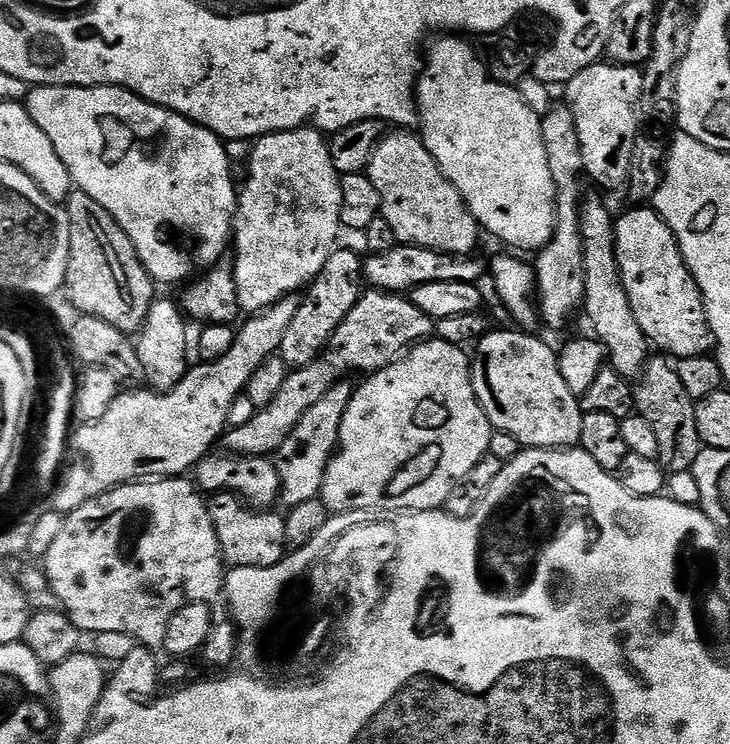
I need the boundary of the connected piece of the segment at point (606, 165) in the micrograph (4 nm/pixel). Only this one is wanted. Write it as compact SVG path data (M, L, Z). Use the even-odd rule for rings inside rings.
M593 62L589 68L583 68L569 79L566 91L568 109L574 114L574 123L578 126L578 142L582 146L585 177L591 183L593 180L600 188L623 189L628 183L634 158L634 142L642 128L640 99L644 97L644 72L639 67L631 68L625 64Z

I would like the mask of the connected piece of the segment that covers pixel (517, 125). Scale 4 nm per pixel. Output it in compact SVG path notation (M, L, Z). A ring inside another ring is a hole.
M444 34L441 35L444 36L441 38L440 41L437 42L436 45L433 46L432 49L428 52L428 65L423 65L422 71L419 73L418 76L418 83L416 85L416 107L418 109L418 132L419 135L422 137L424 145L426 146L426 150L430 150L430 154L435 158L435 160L438 162L438 166L442 170L442 174L447 178L447 180L450 181L453 186L455 186L456 189L460 191L462 194L462 198L466 202L466 206L470 210L470 214L474 214L474 218L477 220L478 223L480 223L481 229L485 233L488 232L492 236L497 236L498 239L501 240L504 244L509 244L509 249L512 250L518 250L514 248L533 248L533 250L539 250L541 248L546 247L547 244L552 241L552 235L554 234L554 226L556 225L556 187L554 186L554 178L550 175L550 166L546 163L546 146L542 146L542 126L540 125L540 117L536 116L534 114L534 110L530 110L530 106L526 106L526 102L523 100L523 98L520 97L519 91L513 85L510 84L502 84L499 80L492 79L490 75L490 68L487 63L483 64L482 61L480 61L480 56L478 53L476 53L476 48L472 44L467 44L466 41L463 40L463 35L460 34Z

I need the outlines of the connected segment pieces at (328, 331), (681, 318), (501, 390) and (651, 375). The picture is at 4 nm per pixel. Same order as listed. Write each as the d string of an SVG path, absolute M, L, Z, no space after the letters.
M343 246L337 247L330 254L330 258L326 258L326 266L322 266L316 279L303 293L298 314L294 314L290 327L286 329L286 335L282 337L282 346L278 354L284 359L289 369L306 366L323 354L330 338L338 330L338 326L342 326L346 314L350 314L352 307L361 298L360 284L362 285L363 270L362 256Z
M632 206L629 209L629 212L624 212L621 216L619 213L616 220L616 257L622 274L622 286L626 290L626 298L630 298L634 318L638 318L638 326L642 326L646 339L655 347L657 344L660 347L657 349L669 357L690 358L705 355L714 344L712 331L708 329L700 287L682 258L675 234L656 213L655 207Z
M492 330L485 331L484 335L480 337L478 343L475 345L476 356L471 357L470 363L472 365L472 385L474 386L474 394L478 398L478 402L482 406L482 410L486 414L486 418L491 422L493 429L497 432L505 432L514 438L518 438L518 442L524 448L562 448L570 449L579 445L582 438L582 418L584 411L580 409L580 397L574 395L570 390L570 386L566 386L566 381L562 379L562 370L558 370L558 362L560 361L557 349L551 348L546 341L540 340L539 335L532 335L521 330L511 330L512 332L492 332Z
M653 355L638 377L634 395L635 415L646 418L646 422L650 422L650 427L658 437L659 461L665 473L691 472L694 462L698 462L698 454L705 446L698 434L696 401L690 398L690 394L686 394L678 379L675 363L667 355Z

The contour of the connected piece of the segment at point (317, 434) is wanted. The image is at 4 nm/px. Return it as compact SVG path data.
M351 383L335 384L315 406L310 406L306 414L302 414L302 422L290 430L290 438L282 442L280 451L275 453L274 463L280 479L279 503L285 509L294 508L302 502L317 499L324 491L324 479L328 464L336 455L342 430L342 418L346 418L346 410L352 401L354 391Z

